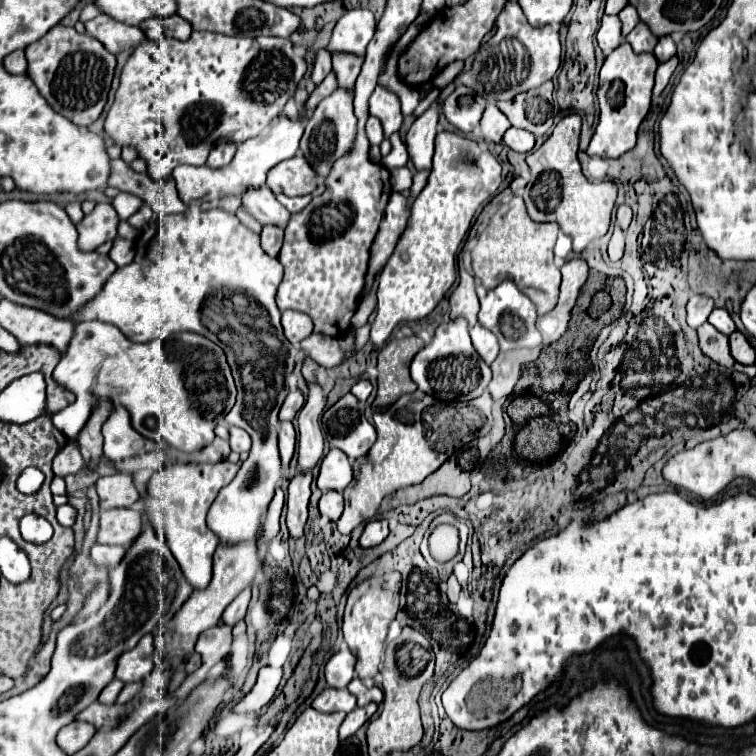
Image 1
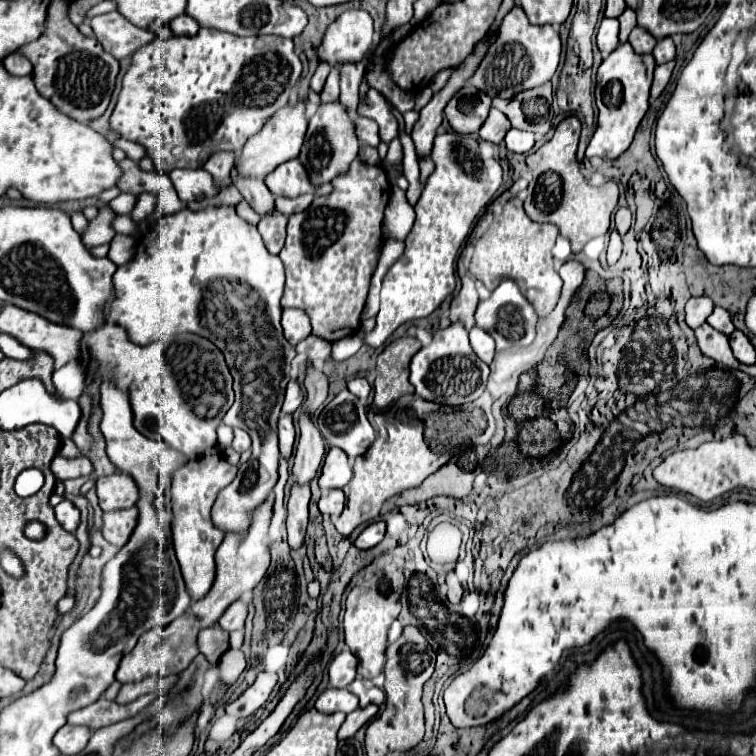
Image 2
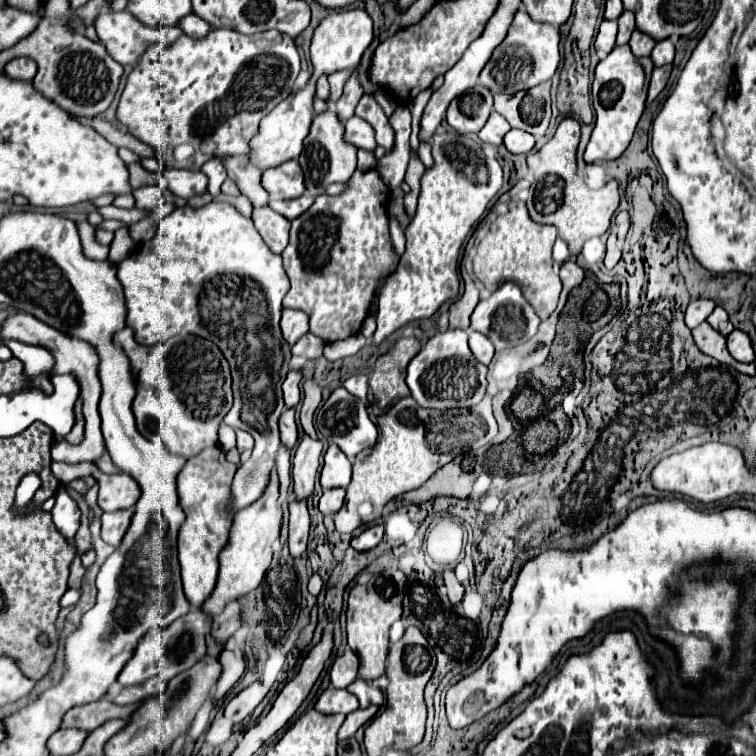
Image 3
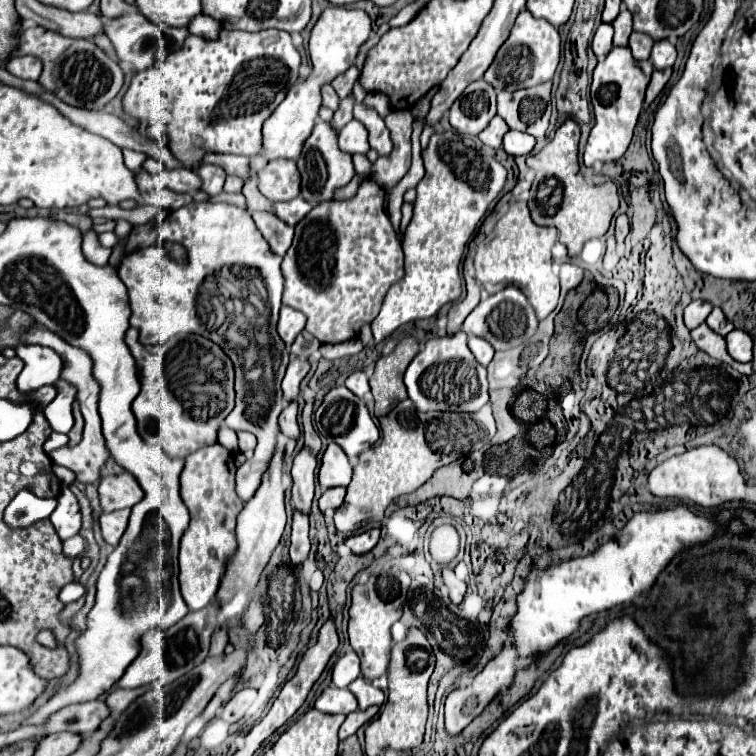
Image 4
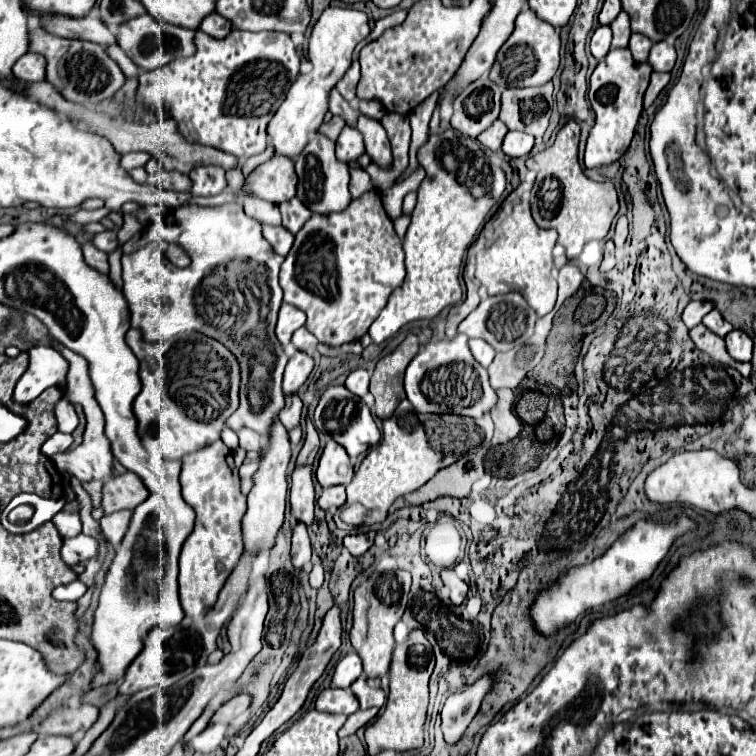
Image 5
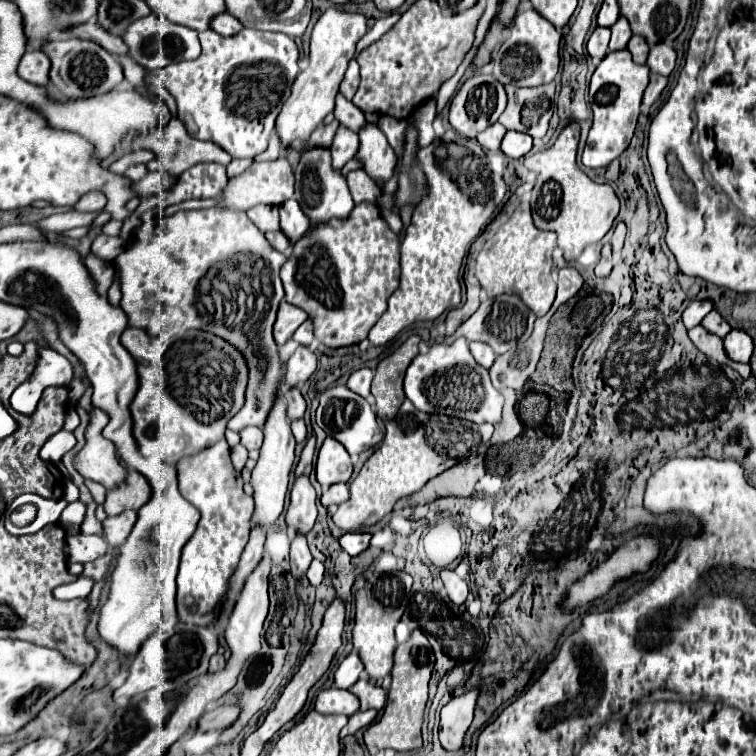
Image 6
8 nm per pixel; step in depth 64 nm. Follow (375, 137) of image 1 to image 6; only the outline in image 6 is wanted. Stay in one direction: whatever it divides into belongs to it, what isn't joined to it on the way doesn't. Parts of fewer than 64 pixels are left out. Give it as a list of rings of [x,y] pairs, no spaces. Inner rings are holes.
[[[340,126],[336,136],[334,136],[334,142],[330,146],[330,154],[332,154],[332,168],[340,170],[348,160],[354,158],[358,150],[358,134]]]

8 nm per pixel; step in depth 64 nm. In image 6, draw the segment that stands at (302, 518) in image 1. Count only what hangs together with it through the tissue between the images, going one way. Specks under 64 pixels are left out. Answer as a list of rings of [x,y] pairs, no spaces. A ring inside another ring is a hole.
[[[298,534],[290,546],[291,573],[296,580],[300,580],[306,574],[310,560],[312,560],[312,556],[310,556],[310,550],[306,546],[306,536]]]

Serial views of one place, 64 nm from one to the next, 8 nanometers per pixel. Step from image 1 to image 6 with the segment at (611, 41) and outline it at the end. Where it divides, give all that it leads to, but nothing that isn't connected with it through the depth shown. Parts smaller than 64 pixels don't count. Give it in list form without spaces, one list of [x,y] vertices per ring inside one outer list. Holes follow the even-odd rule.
[[[596,28],[588,40],[588,54],[598,64],[608,54],[608,42],[610,42],[610,28]]]

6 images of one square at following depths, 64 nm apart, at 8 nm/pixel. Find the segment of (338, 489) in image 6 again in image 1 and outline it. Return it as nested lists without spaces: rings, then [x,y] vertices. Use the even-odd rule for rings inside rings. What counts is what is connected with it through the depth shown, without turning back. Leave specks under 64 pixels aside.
[[[332,490],[332,492],[322,494],[322,498],[320,498],[320,514],[322,516],[328,516],[330,520],[336,522],[340,518],[342,510],[344,510],[344,498],[340,492]]]

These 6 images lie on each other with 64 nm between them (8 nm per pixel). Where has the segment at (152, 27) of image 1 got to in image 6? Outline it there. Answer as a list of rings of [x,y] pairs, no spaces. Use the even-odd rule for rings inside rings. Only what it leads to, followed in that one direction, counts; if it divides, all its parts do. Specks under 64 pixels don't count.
[[[220,14],[212,20],[212,30],[222,34],[222,36],[234,36],[236,32],[244,30],[244,26],[232,14]]]

